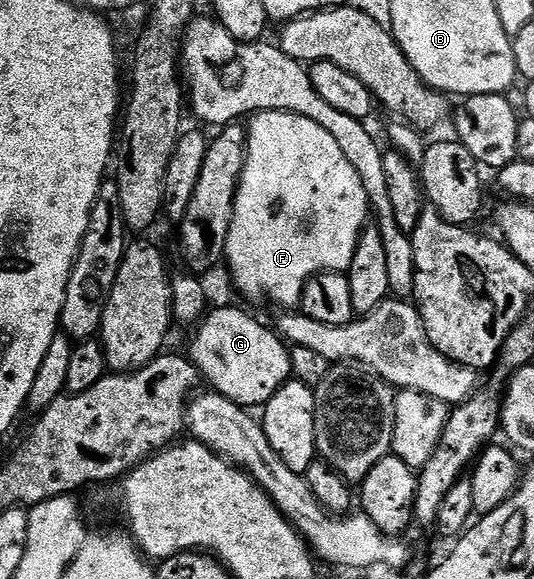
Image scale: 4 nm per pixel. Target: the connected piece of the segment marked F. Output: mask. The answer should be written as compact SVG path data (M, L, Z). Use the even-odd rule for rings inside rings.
M259 113L247 125L245 166L233 203L233 218L225 240L224 264L229 264L233 285L245 297L257 301L261 293L273 305L293 311L301 304L305 284L317 273L348 270L357 240L371 217L363 179L347 163L339 143L311 119L297 113Z

